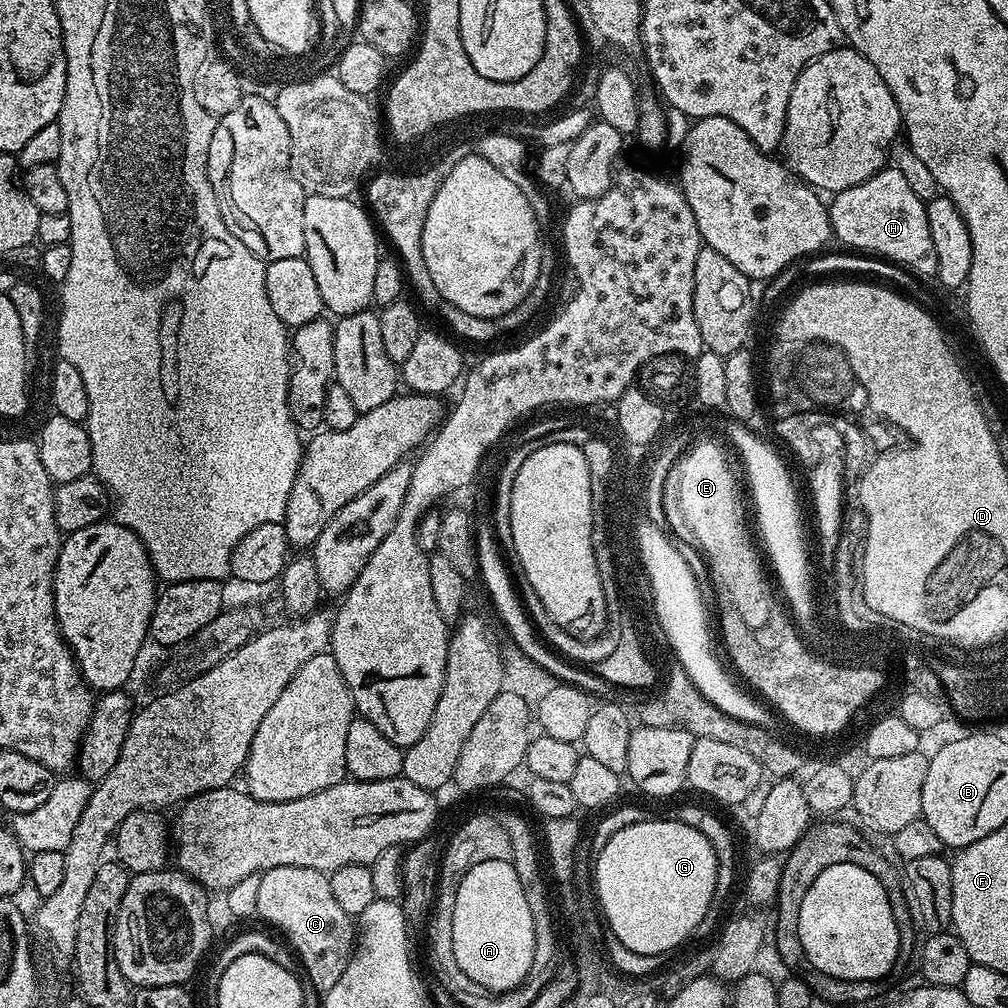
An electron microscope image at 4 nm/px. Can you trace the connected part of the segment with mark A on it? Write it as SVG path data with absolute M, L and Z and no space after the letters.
M490 860L479 862L469 869L457 888L453 918L453 950L455 967L468 980L473 980L477 989L485 993L511 992L524 983L531 964L538 960L535 948L534 919L531 918L529 903L510 862Z

